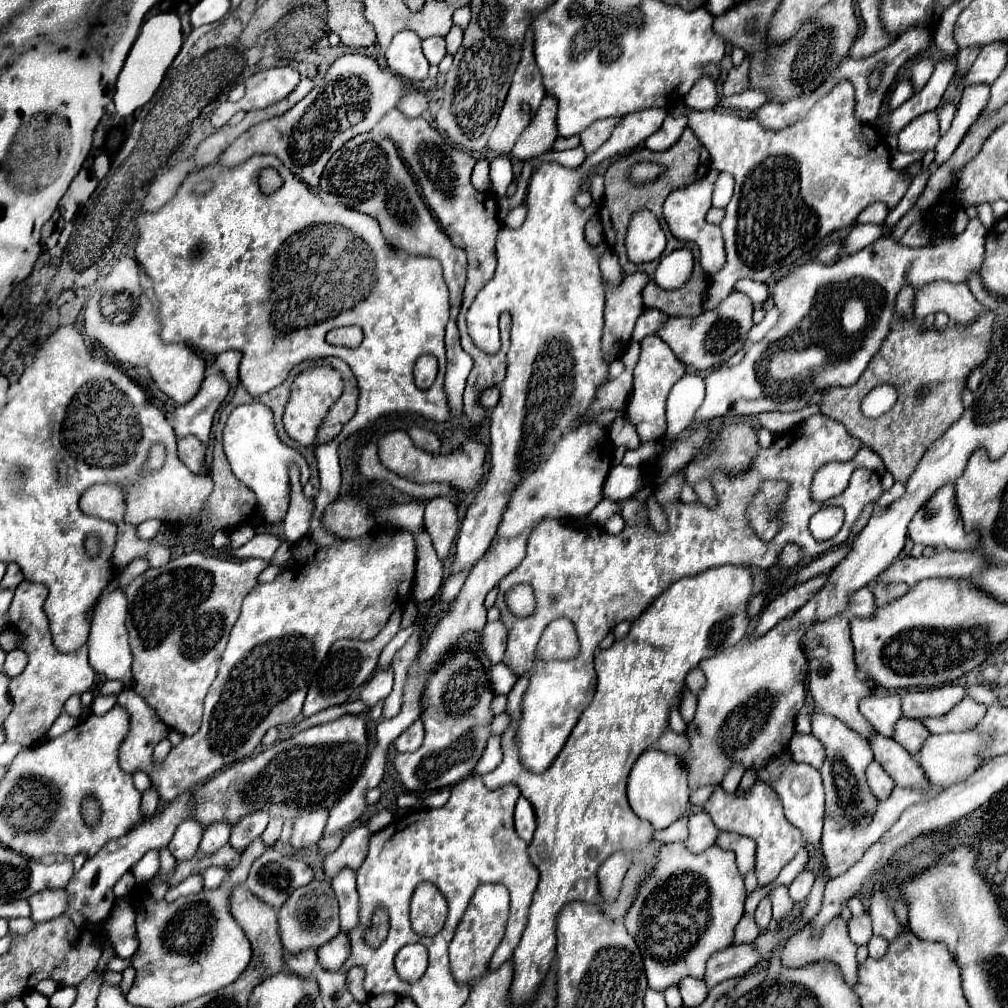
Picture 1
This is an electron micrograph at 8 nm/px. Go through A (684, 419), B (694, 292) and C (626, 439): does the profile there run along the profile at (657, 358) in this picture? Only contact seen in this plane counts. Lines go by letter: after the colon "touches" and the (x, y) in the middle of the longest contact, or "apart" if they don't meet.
A: touches (667, 400)
B: apart
C: touches (633, 426)

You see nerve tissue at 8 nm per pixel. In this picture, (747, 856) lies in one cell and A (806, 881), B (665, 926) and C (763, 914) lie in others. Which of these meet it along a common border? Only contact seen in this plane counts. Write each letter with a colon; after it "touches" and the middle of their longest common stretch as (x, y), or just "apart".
A: apart
B: touches (735, 858)
C: apart

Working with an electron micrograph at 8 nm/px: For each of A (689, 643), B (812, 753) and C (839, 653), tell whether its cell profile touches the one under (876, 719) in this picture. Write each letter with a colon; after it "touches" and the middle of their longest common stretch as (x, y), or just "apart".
A: apart
B: apart
C: touches (863, 715)

